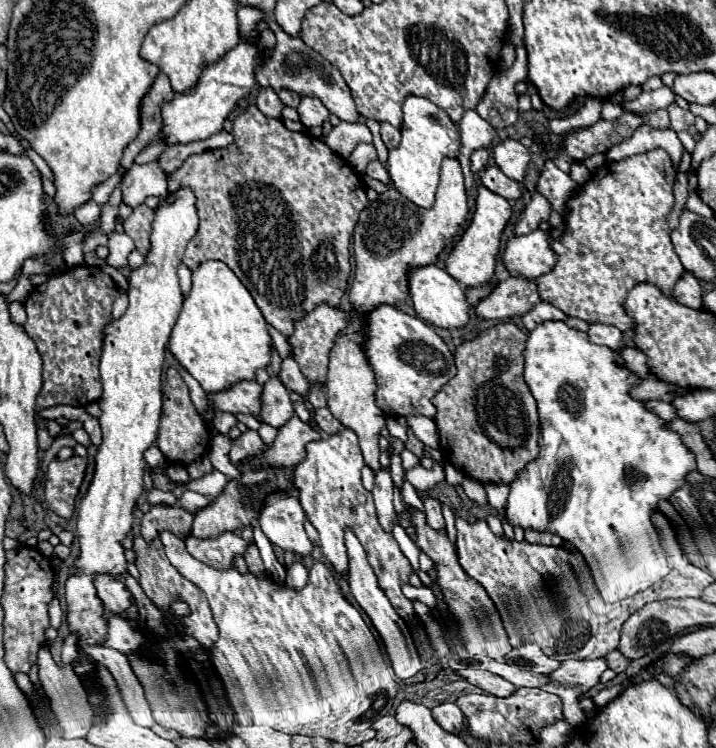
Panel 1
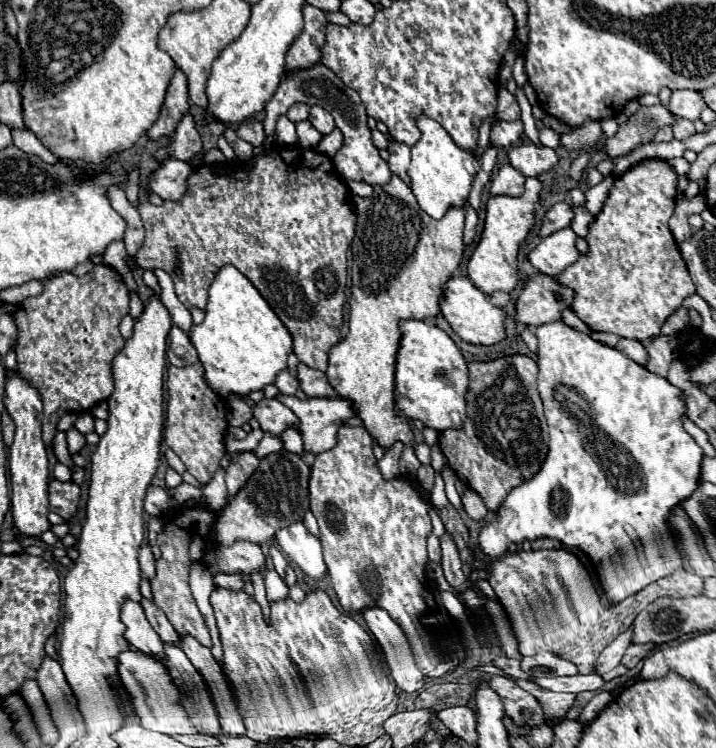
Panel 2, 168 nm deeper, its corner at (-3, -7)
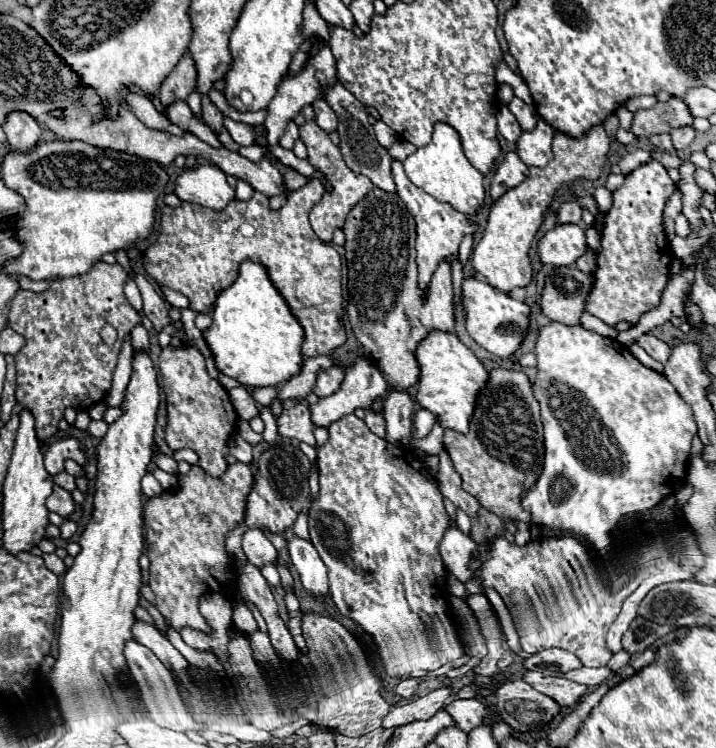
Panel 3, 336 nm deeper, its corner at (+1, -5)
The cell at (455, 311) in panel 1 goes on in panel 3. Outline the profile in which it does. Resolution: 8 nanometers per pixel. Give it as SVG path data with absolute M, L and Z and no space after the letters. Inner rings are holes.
M476 277L464 279L460 301L466 313L466 331L480 347L494 353L496 357L510 357L520 347L524 333L528 331L530 307L526 303L510 299L506 293L490 287L486 281Z

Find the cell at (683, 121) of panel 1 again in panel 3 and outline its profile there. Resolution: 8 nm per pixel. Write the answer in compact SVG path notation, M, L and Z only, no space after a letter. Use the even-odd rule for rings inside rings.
M690 125L676 127L676 129L672 129L670 137L672 137L674 147L676 147L678 151L682 151L682 149L686 149L686 147L688 147L688 145L694 141L694 129L692 129Z

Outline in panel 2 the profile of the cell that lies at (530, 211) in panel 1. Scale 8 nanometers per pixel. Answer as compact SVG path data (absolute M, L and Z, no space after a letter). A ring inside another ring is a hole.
M562 201L562 203L556 203L544 217L544 223L542 223L542 229L540 229L540 237L548 237L550 233L558 231L558 229L564 229L564 227L570 227L574 219L574 211L572 211L572 205Z

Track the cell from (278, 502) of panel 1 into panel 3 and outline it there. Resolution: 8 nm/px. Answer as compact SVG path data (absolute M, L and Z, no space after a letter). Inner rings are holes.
M288 533L288 551L304 589L314 595L326 595L328 593L326 565L320 559L312 541L306 541L294 533Z

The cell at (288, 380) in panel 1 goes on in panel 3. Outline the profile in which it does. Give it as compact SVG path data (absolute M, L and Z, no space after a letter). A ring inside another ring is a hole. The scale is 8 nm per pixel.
M330 367L330 369L322 371L322 373L318 373L314 393L316 393L318 397L328 397L328 395L332 395L332 393L340 387L342 377L344 377L344 371L338 369L338 367Z

